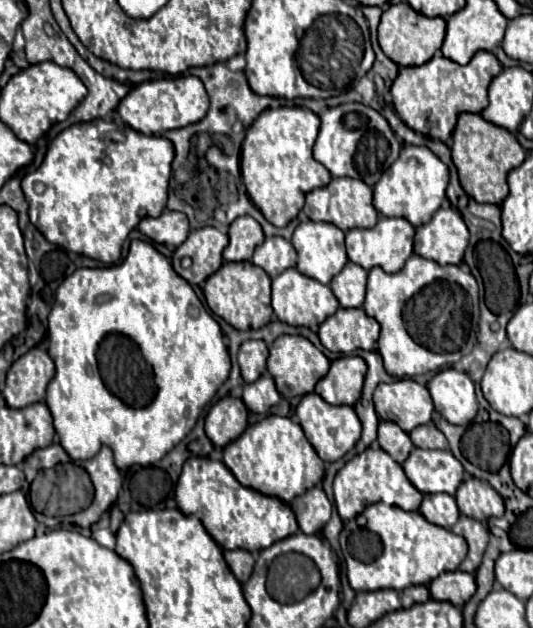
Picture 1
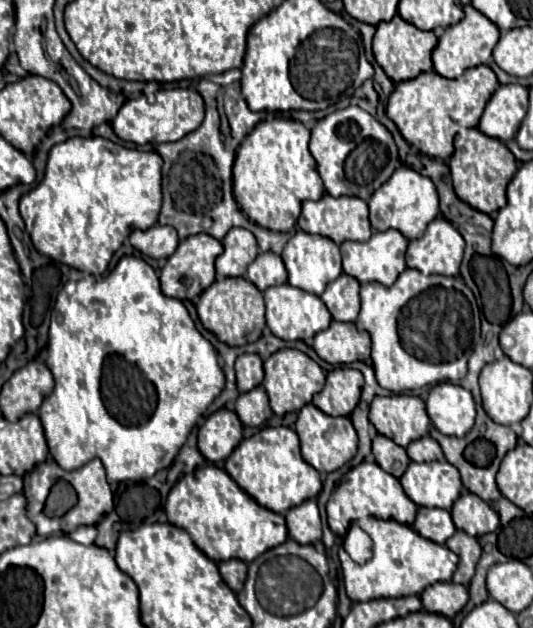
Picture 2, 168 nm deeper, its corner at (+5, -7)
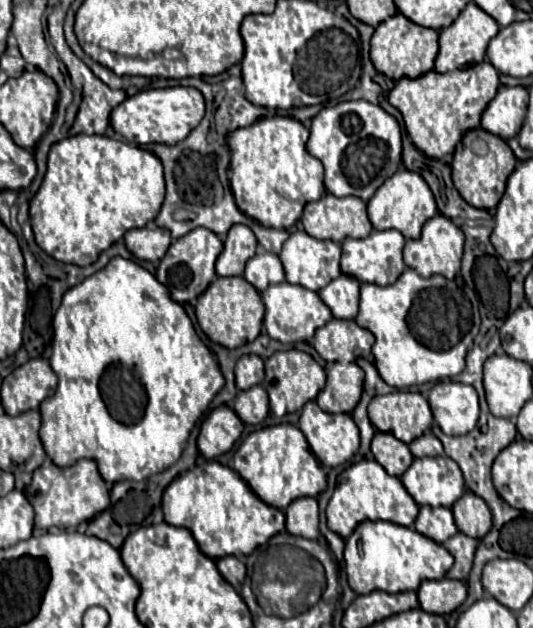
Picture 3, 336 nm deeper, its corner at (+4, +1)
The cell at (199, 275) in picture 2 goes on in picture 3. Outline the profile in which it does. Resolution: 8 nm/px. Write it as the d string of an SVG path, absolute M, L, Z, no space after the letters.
M195 228L189 234L185 234L183 238L175 240L167 254L161 258L155 278L169 290L171 298L179 304L183 302L195 302L199 294L203 294L207 290L207 286L211 284L213 276L215 276L215 260L223 250L223 242L217 238L217 234L213 234L207 228Z

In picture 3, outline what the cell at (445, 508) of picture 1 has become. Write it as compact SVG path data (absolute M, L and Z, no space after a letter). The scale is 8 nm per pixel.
M431 506L419 508L419 516L417 516L413 528L419 534L435 540L437 544L443 544L447 538L451 538L459 532L449 508L431 508Z

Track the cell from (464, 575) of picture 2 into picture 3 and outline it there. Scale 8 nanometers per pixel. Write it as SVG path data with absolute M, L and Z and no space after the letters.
M457 532L443 546L455 558L455 564L447 572L447 578L455 578L455 580L463 580L465 582L467 576L469 576L469 572L471 572L471 566L473 566L473 554L475 554L475 548L477 548L477 540L469 538L469 536L461 534L461 532Z

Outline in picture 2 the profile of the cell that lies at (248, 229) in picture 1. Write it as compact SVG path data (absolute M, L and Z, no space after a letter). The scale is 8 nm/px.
M232 228L224 240L224 252L216 260L220 276L244 276L248 264L258 256L258 244L250 230Z

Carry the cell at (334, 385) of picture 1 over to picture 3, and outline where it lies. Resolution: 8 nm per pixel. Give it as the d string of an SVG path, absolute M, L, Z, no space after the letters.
M335 362L327 366L327 386L317 396L317 404L323 412L353 412L363 392L363 370L351 362Z

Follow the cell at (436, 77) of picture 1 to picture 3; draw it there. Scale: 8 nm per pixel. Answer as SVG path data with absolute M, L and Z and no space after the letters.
M481 62L463 70L455 70L455 72L447 72L447 74L439 74L435 70L409 80L409 78L401 78L395 88L389 94L389 102L403 114L403 122L407 128L407 134L411 136L413 144L429 158L435 160L443 160L445 156L453 156L457 142L465 136L465 132L475 130L481 122L481 114L487 108L487 104L495 98L499 88L499 74L497 70L489 64L489 62Z

